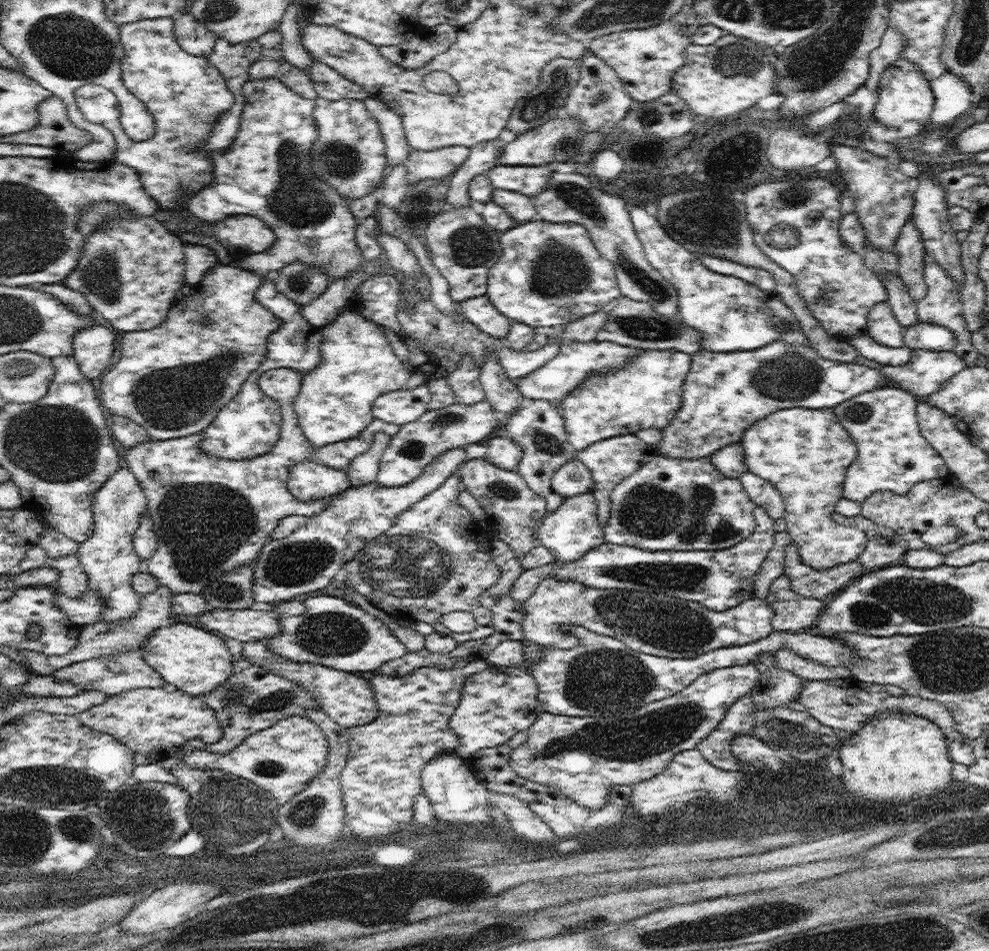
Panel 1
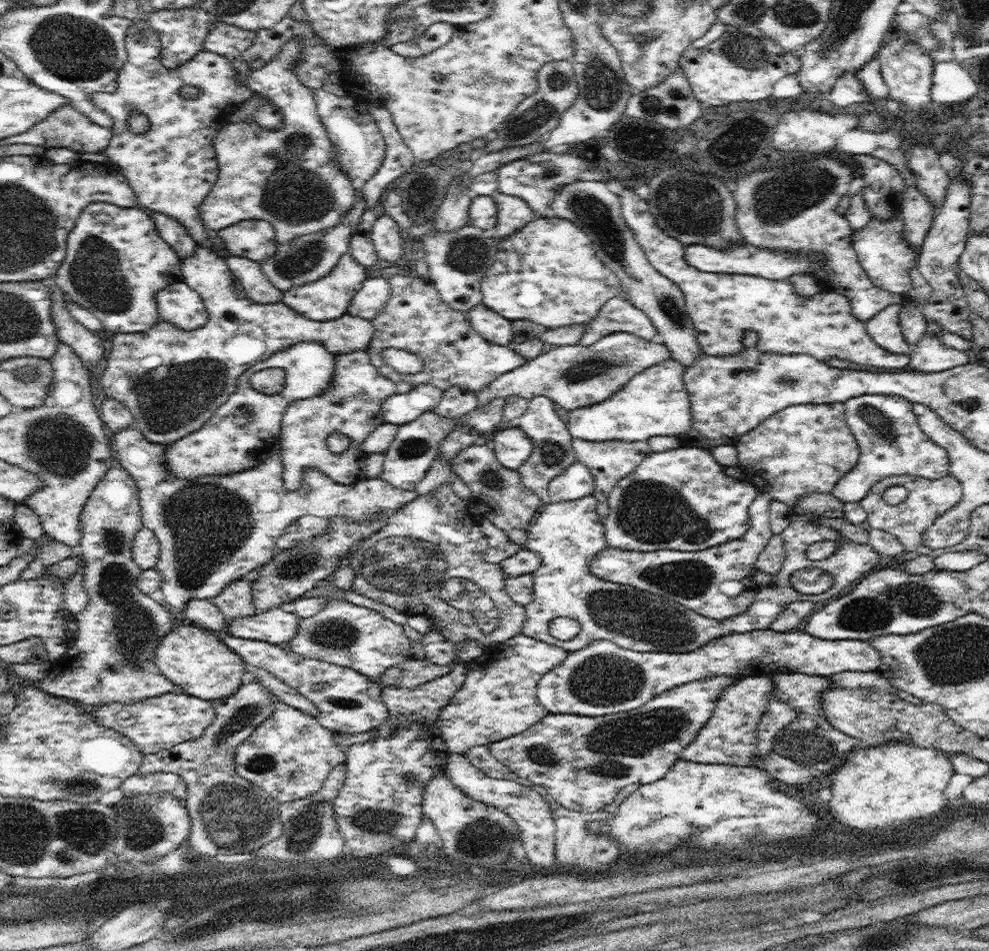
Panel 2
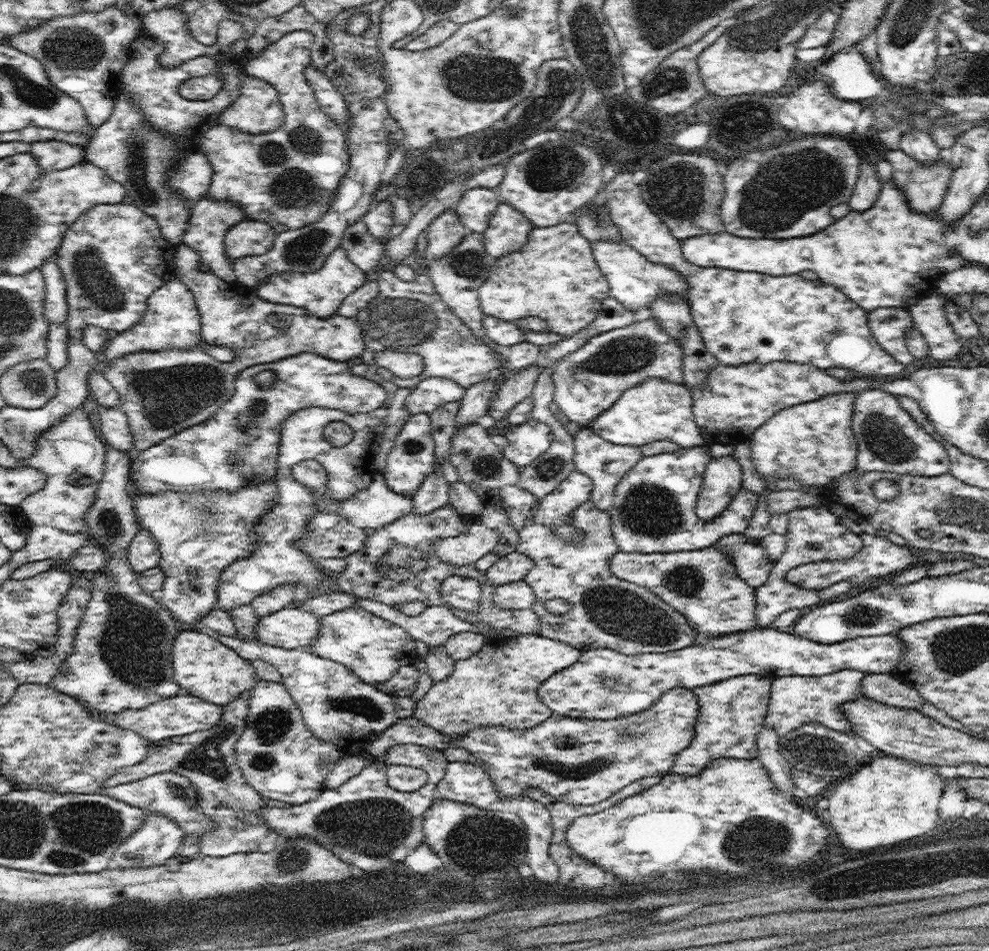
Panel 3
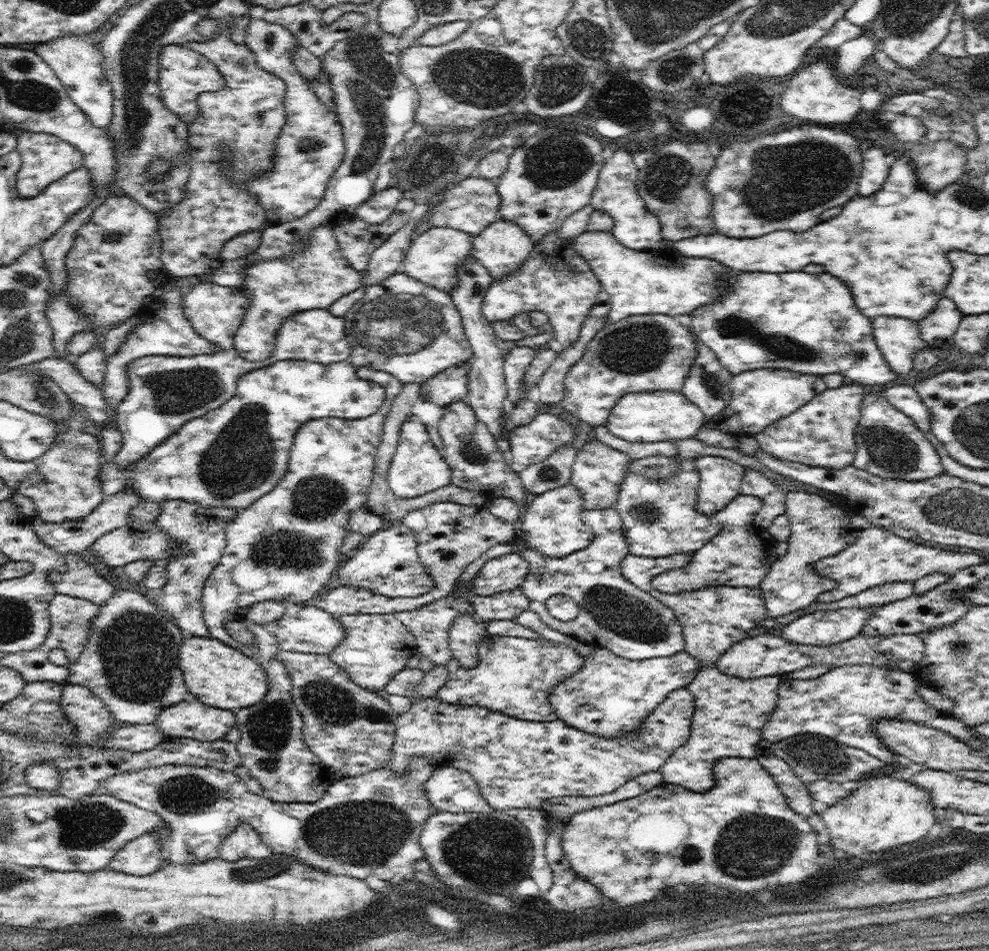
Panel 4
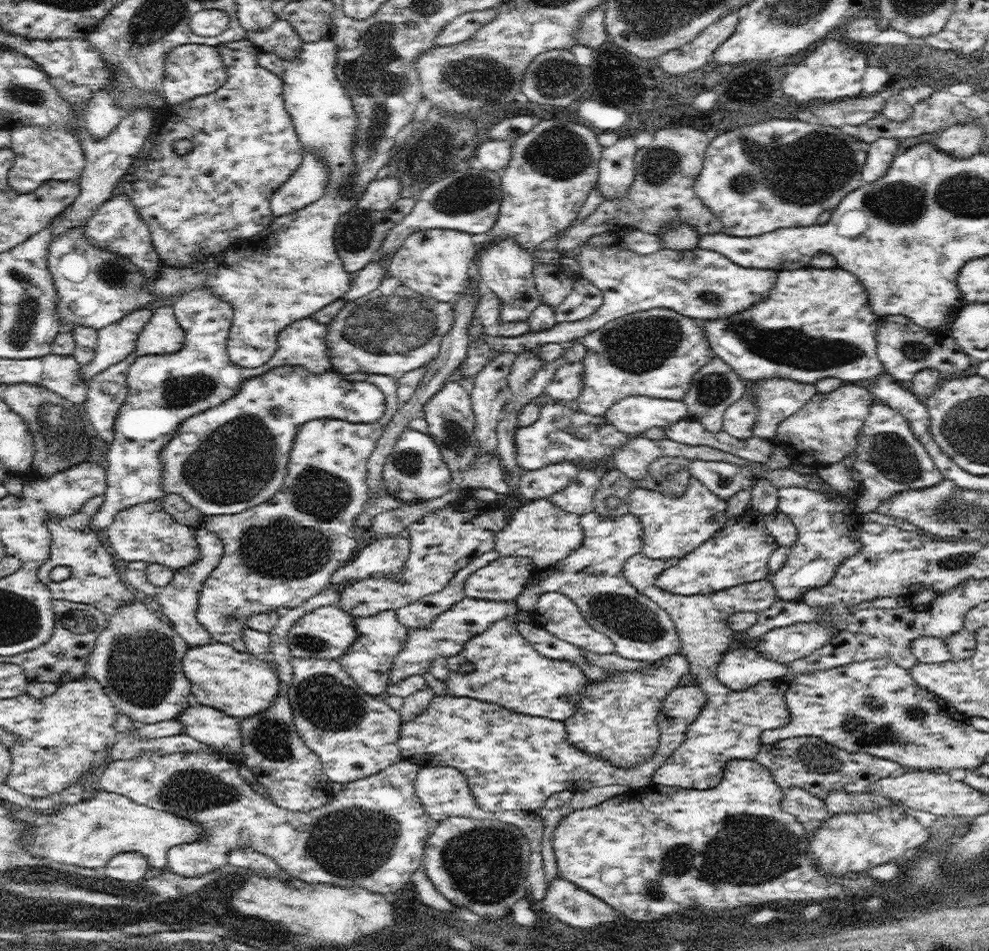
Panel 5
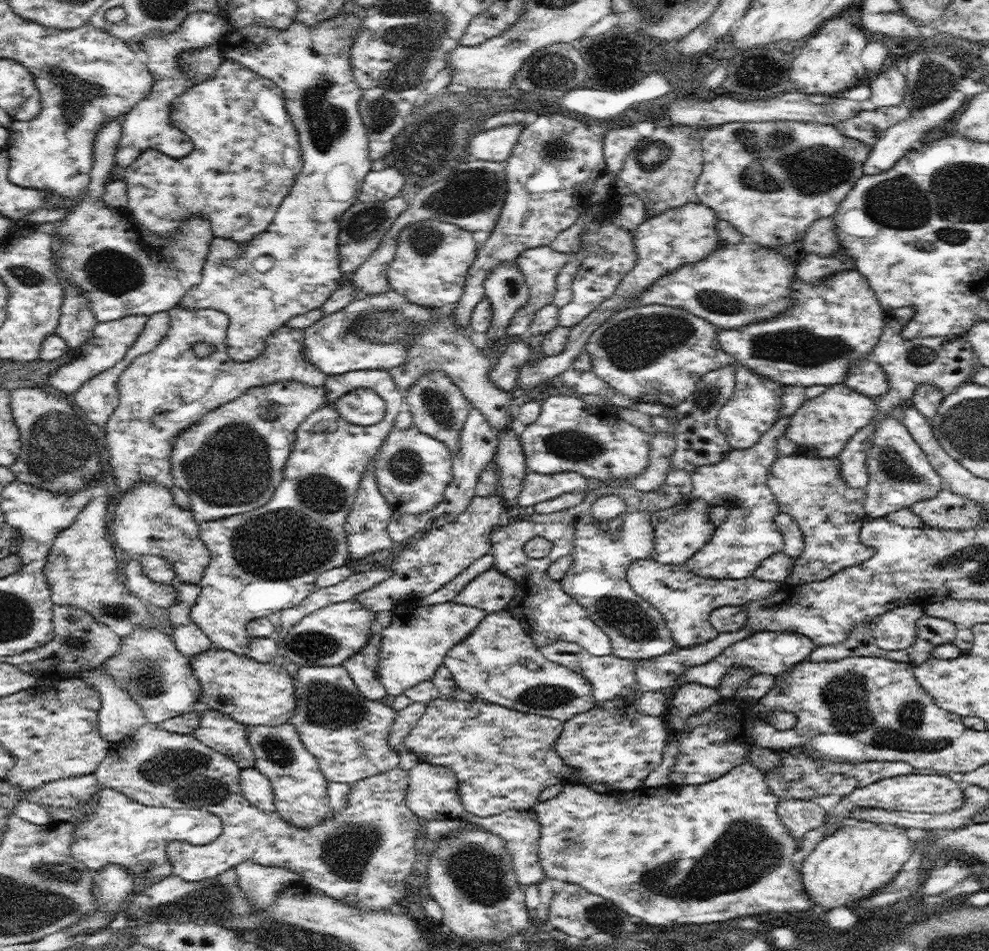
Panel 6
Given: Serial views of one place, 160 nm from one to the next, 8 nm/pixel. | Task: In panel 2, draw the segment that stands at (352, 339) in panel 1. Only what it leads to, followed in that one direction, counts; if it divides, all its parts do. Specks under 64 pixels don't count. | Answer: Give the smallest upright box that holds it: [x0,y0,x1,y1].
[280,350,397,490]

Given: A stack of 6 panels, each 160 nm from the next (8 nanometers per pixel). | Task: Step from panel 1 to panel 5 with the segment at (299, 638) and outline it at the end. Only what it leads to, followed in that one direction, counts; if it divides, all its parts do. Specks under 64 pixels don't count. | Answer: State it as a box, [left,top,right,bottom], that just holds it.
[337,609,409,697]

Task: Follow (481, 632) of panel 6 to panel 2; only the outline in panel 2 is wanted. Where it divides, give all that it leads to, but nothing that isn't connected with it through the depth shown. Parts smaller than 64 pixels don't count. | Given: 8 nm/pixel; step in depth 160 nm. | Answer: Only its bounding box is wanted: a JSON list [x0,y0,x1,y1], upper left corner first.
[436,634,568,755]

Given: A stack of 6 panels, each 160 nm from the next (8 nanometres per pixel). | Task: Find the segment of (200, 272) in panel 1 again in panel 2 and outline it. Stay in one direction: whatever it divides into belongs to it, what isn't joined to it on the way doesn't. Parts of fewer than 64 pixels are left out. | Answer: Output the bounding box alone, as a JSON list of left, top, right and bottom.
[151,210,199,260]

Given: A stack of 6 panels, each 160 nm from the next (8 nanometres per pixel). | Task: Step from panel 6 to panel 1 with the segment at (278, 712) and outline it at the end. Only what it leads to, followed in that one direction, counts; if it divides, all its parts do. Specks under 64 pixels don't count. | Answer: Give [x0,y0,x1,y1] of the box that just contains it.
[140,623,238,697]

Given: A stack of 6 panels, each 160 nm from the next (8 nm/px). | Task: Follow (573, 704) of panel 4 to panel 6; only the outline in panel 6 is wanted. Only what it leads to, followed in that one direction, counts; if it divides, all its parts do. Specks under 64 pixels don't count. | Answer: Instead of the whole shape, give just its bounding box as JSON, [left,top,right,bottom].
[555,697,667,791]

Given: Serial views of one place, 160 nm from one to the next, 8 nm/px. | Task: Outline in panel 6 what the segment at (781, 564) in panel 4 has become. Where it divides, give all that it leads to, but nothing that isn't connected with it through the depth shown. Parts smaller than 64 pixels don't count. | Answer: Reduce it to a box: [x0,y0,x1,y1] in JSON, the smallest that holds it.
[766,454,875,586]

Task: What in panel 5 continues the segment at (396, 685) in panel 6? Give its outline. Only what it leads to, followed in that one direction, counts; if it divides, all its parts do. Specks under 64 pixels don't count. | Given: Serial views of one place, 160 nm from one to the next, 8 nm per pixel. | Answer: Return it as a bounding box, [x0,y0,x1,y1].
[389,597,519,684]

